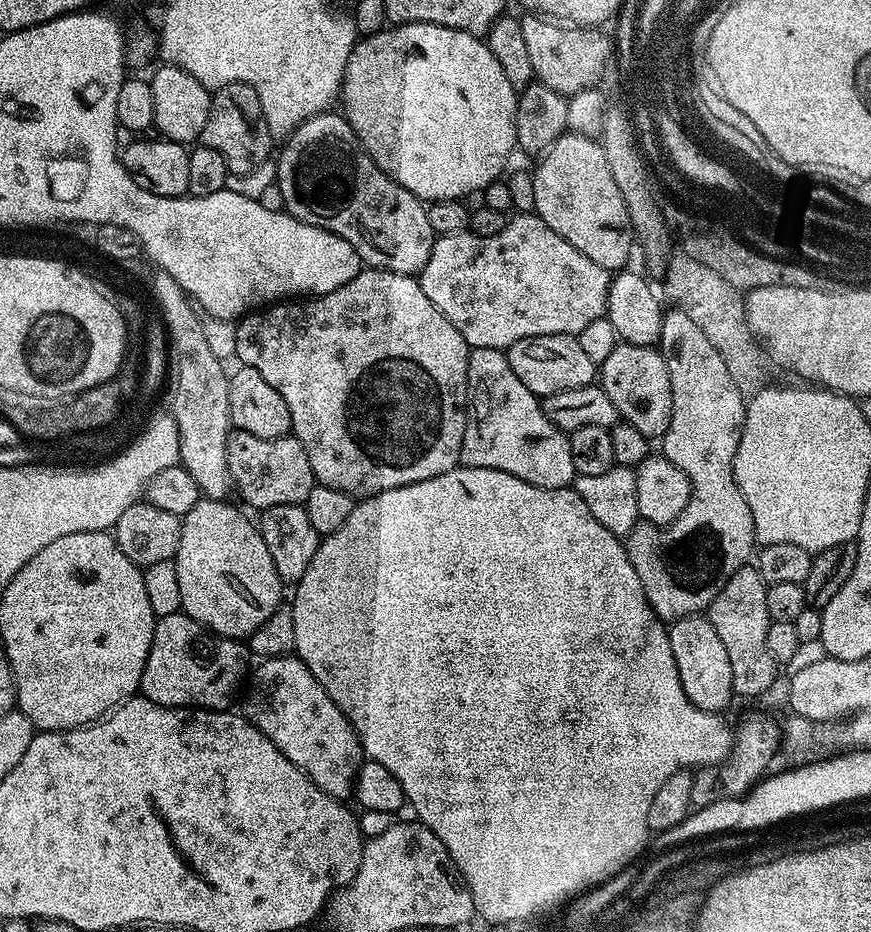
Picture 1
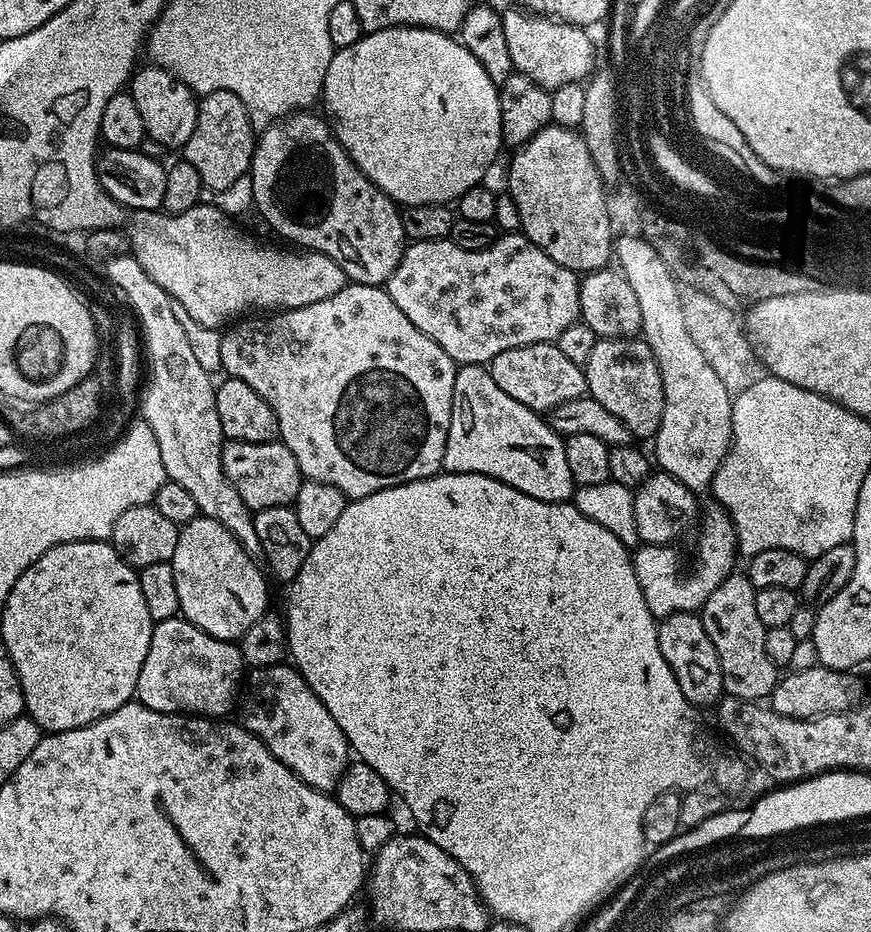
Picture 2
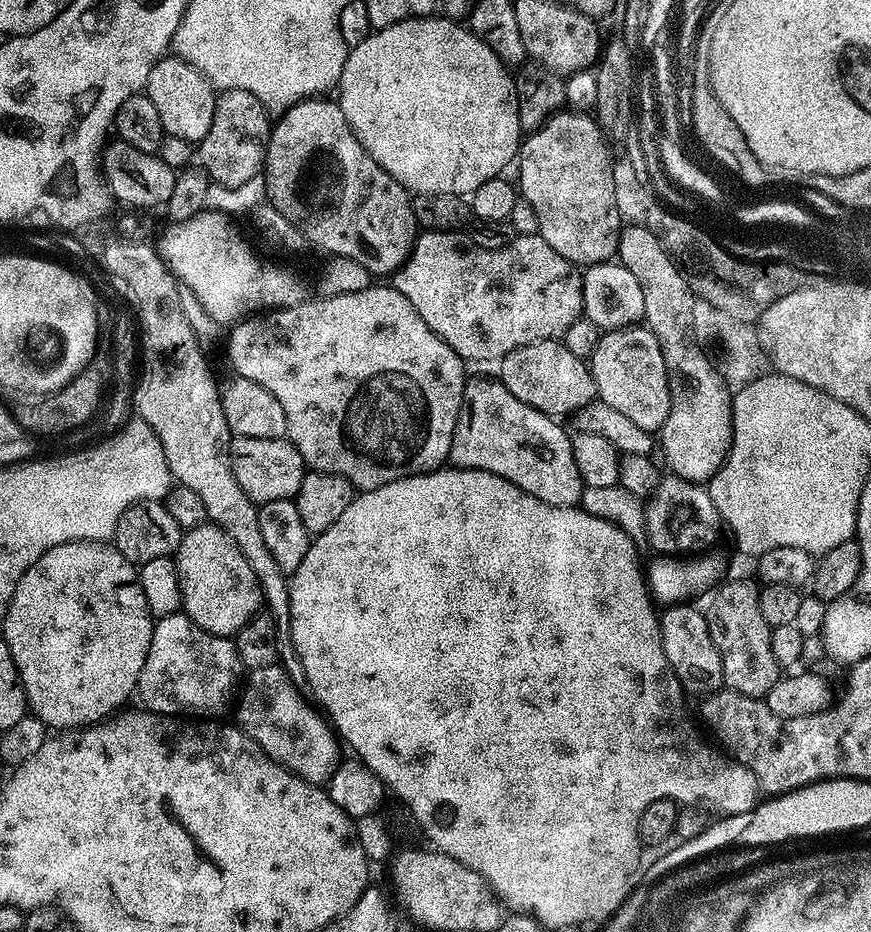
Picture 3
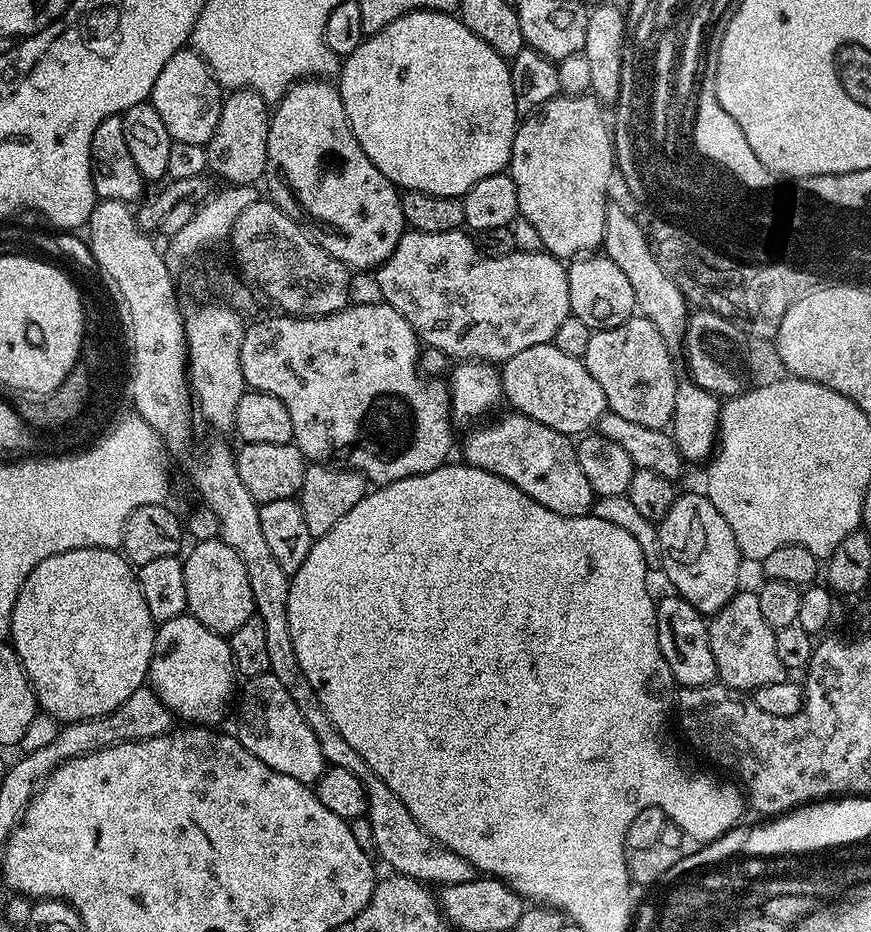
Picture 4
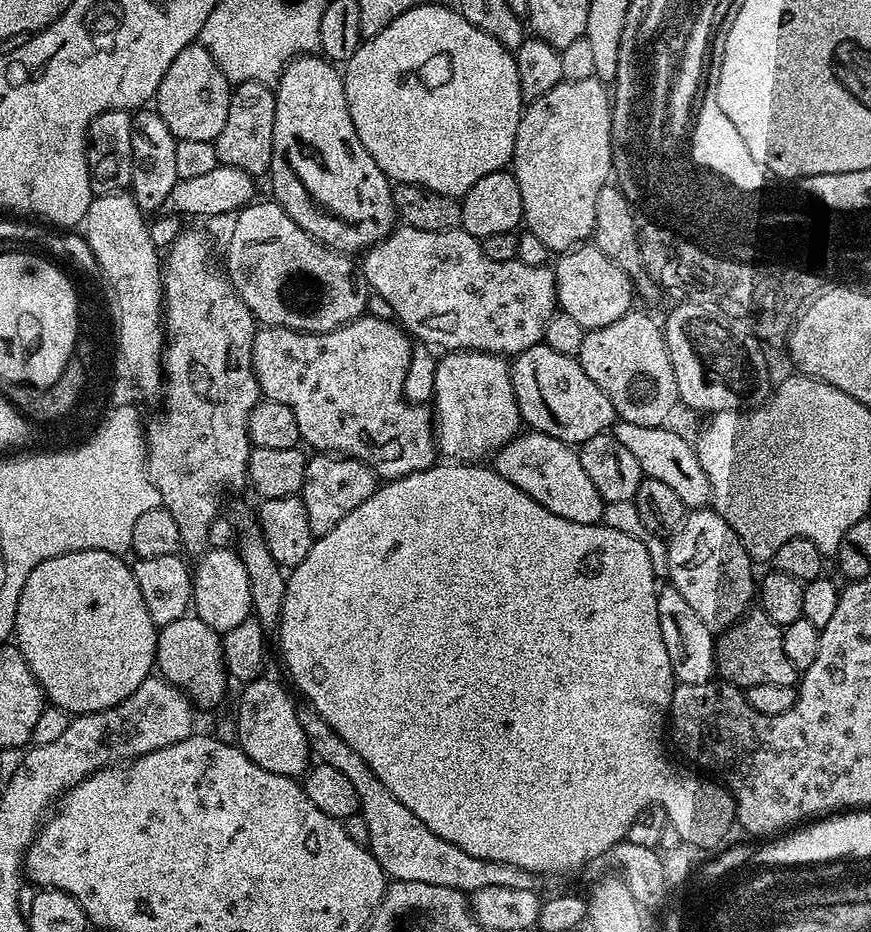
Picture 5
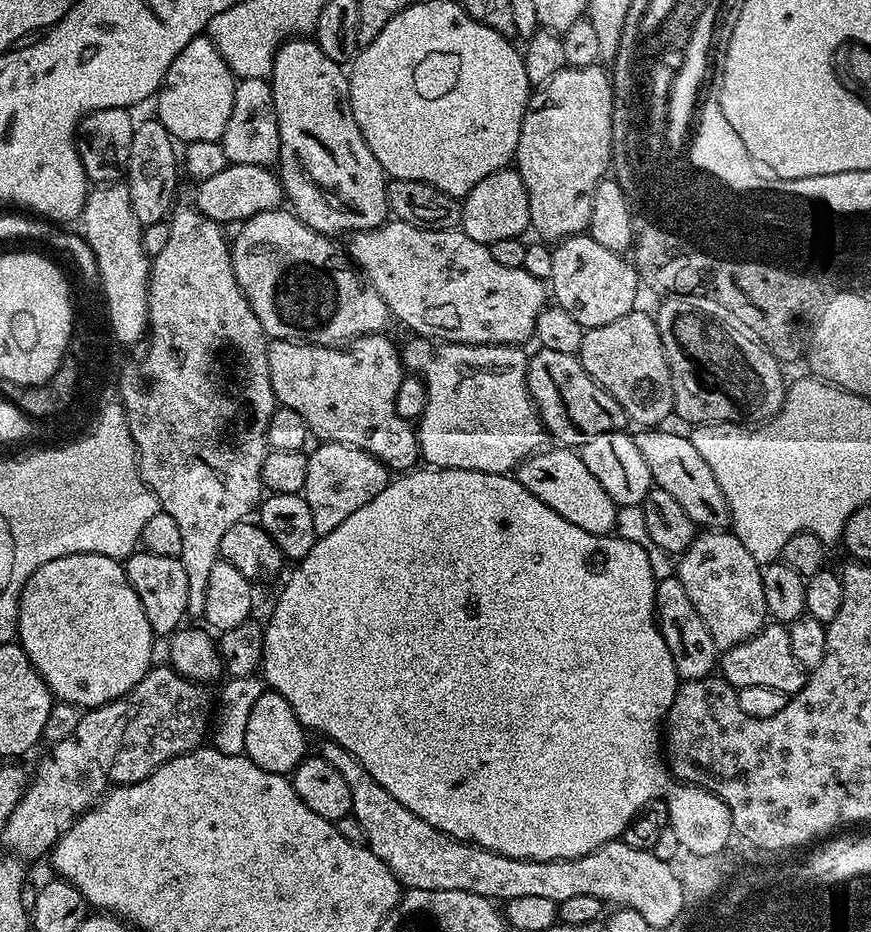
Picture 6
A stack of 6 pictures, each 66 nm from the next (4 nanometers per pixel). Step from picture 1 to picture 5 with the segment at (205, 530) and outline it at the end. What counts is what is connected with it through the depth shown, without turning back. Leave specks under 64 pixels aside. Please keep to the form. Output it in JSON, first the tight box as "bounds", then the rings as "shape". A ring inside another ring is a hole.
{"bounds":[191,547,252,634],"shape":[[[209,547],[197,560],[200,561],[196,568],[194,564],[191,569],[194,614],[202,622],[206,622],[206,626],[222,634],[252,615],[250,578],[246,578],[246,566],[242,566],[239,552],[231,547]]]}

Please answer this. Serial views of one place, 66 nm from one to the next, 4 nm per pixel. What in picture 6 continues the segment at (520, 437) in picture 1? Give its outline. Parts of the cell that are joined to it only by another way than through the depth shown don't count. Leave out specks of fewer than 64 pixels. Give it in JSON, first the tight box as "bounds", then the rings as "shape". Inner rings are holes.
{"bounds":[514,446,618,535],"shape":[[[568,446],[552,447],[556,448],[533,452],[520,461],[514,469],[516,481],[526,486],[538,502],[546,502],[550,510],[562,514],[566,522],[574,522],[574,526],[582,526],[582,530],[590,530],[590,534],[609,535],[616,527],[618,505],[612,501],[610,494],[606,494],[606,490],[602,490],[602,482],[586,470],[586,462],[579,451]]]}

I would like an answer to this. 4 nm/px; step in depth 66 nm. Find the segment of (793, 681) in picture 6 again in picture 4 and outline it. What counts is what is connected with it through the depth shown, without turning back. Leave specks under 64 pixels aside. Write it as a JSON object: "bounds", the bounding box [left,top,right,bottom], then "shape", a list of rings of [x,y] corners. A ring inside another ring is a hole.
{"bounds":[708,591,790,694],"shape":[[[737,591],[736,597],[708,620],[708,637],[719,683],[751,694],[762,686],[774,686],[774,682],[789,679],[790,670],[778,658],[778,645],[774,643],[776,629],[766,622],[756,592],[744,591]]]}

